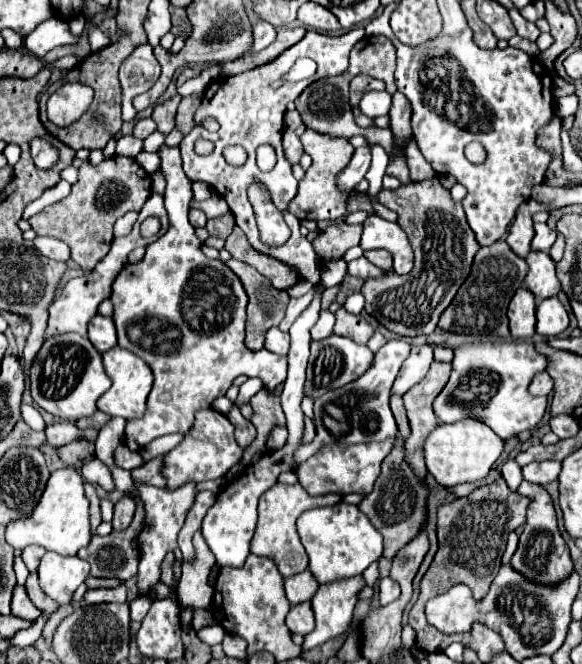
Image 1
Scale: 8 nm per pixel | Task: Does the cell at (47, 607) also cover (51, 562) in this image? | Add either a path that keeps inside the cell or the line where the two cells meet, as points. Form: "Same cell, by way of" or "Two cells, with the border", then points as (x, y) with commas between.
Two cells, with the border (37, 573), (38, 583), (40, 584), (41, 590), (43, 590), (43, 592), (45, 592), (45, 594), (49, 596), (49, 598), (52, 598), (60, 606)

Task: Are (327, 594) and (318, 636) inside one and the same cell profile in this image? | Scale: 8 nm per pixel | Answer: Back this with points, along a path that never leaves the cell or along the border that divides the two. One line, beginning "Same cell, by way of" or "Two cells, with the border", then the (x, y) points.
Same cell, by way of (321, 615)

